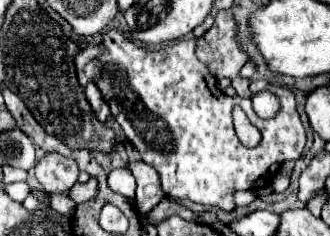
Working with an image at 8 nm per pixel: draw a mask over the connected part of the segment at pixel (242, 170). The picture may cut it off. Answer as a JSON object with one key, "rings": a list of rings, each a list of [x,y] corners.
{"rings":[[[112,28],[98,44],[80,46],[74,54],[74,66],[82,88],[90,82],[98,86],[130,144],[160,174],[166,196],[232,210],[236,206],[232,200],[236,190],[252,190],[258,180],[262,186],[276,176],[286,160],[300,158],[306,134],[296,112],[294,92],[266,80],[256,80],[252,90],[274,92],[280,100],[280,110],[274,118],[264,120],[252,110],[250,98],[236,96],[236,106],[242,106],[252,124],[262,132],[258,146],[242,146],[232,126],[234,98],[218,88],[216,78],[196,58],[194,48],[196,40],[190,38],[176,40],[160,50],[146,50],[126,38],[122,30]]]}

